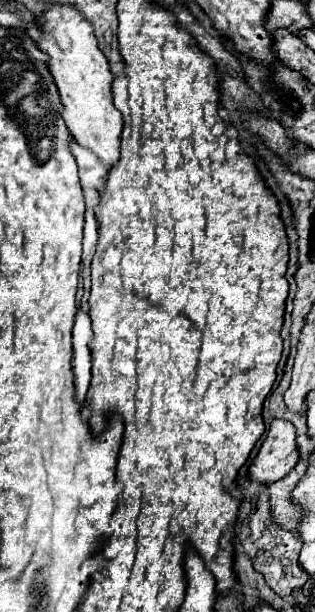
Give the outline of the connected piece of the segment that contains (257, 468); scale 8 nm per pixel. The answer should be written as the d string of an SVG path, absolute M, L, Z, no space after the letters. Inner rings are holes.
M273 420L263 440L257 458L249 466L249 480L259 484L271 484L289 474L299 454L295 444L295 428L291 422Z

